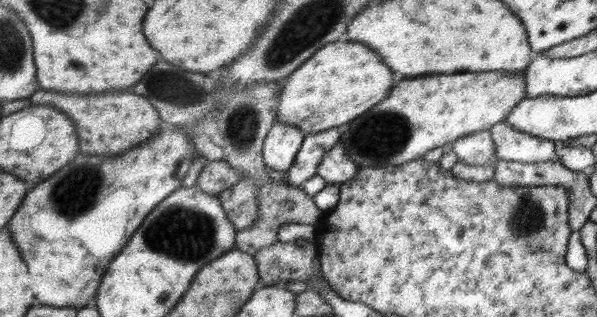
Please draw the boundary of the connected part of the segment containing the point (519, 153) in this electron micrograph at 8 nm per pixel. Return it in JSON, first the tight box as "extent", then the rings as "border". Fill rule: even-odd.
{"extent":[489,121,559,163],"border":[[[506,121],[489,127],[494,144],[494,154],[500,160],[519,163],[559,162],[554,152],[555,142],[537,138],[526,133],[518,133]]]}

